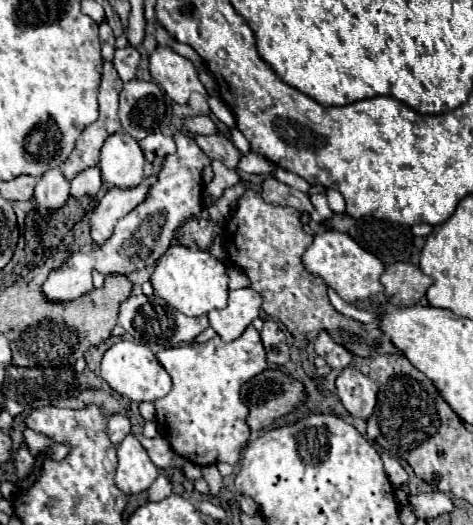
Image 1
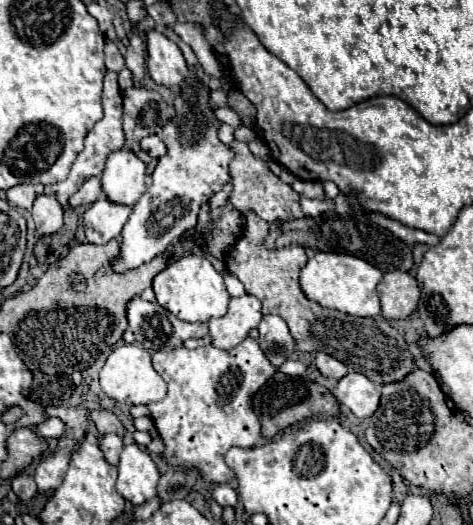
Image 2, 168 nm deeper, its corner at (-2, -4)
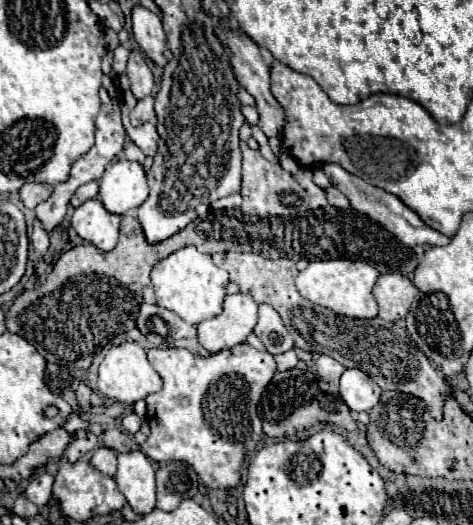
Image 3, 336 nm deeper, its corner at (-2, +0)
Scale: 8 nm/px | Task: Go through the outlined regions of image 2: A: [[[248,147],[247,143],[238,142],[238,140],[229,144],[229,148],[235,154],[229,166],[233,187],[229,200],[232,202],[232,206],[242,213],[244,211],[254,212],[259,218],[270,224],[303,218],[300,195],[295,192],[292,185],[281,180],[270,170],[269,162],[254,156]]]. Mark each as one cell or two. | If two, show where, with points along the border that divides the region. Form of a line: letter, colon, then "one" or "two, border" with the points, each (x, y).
A: one

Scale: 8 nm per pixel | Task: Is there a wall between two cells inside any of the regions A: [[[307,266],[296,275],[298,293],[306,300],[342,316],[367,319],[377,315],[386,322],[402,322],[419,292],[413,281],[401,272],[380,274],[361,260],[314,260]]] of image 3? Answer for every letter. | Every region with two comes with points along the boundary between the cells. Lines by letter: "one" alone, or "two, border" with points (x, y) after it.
A: two, border (381, 274), (372, 287), (373, 297), (378, 309), (377, 314)

